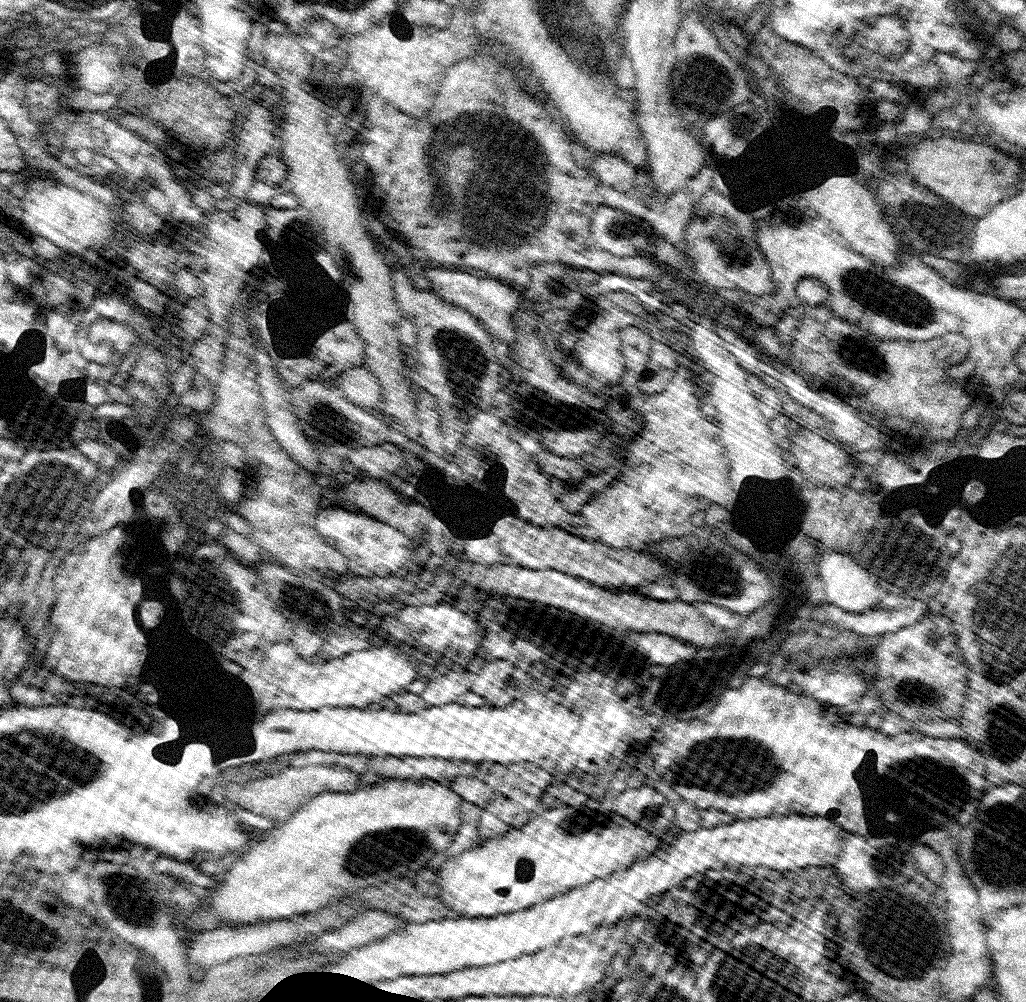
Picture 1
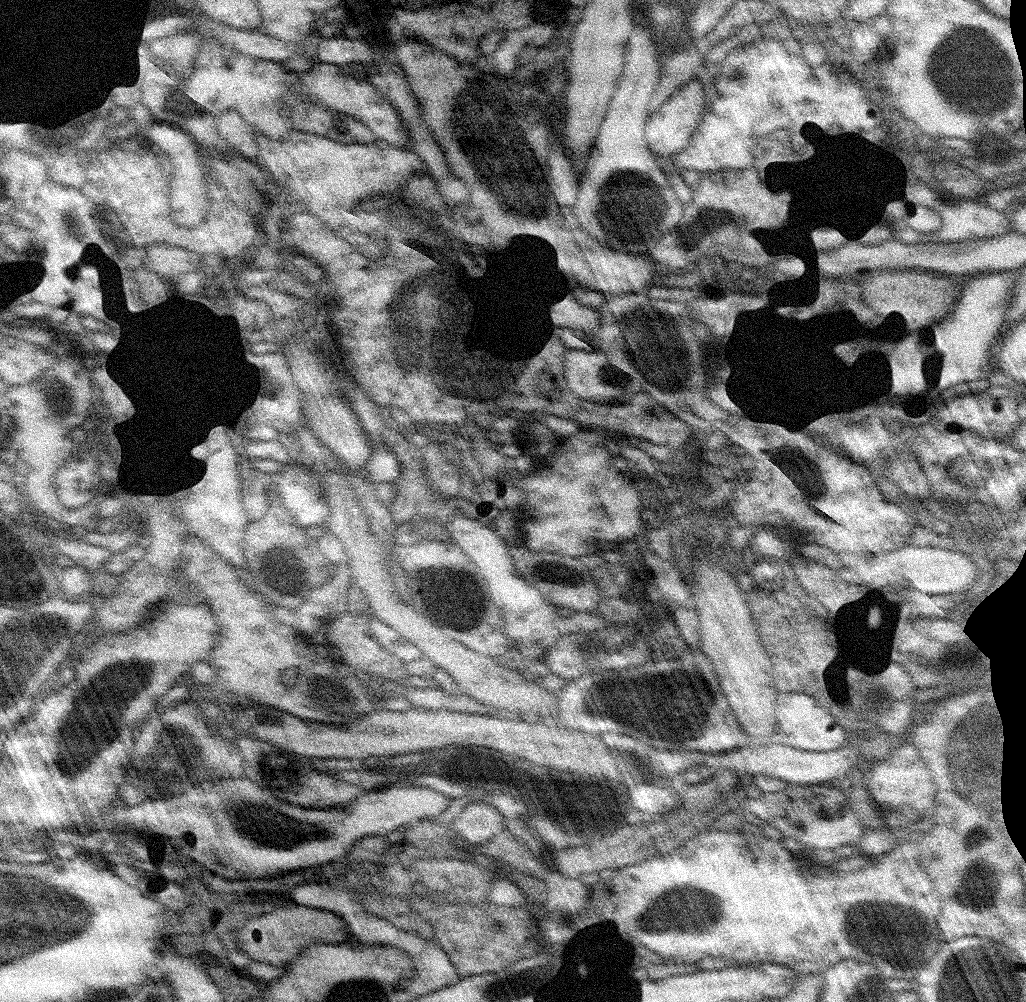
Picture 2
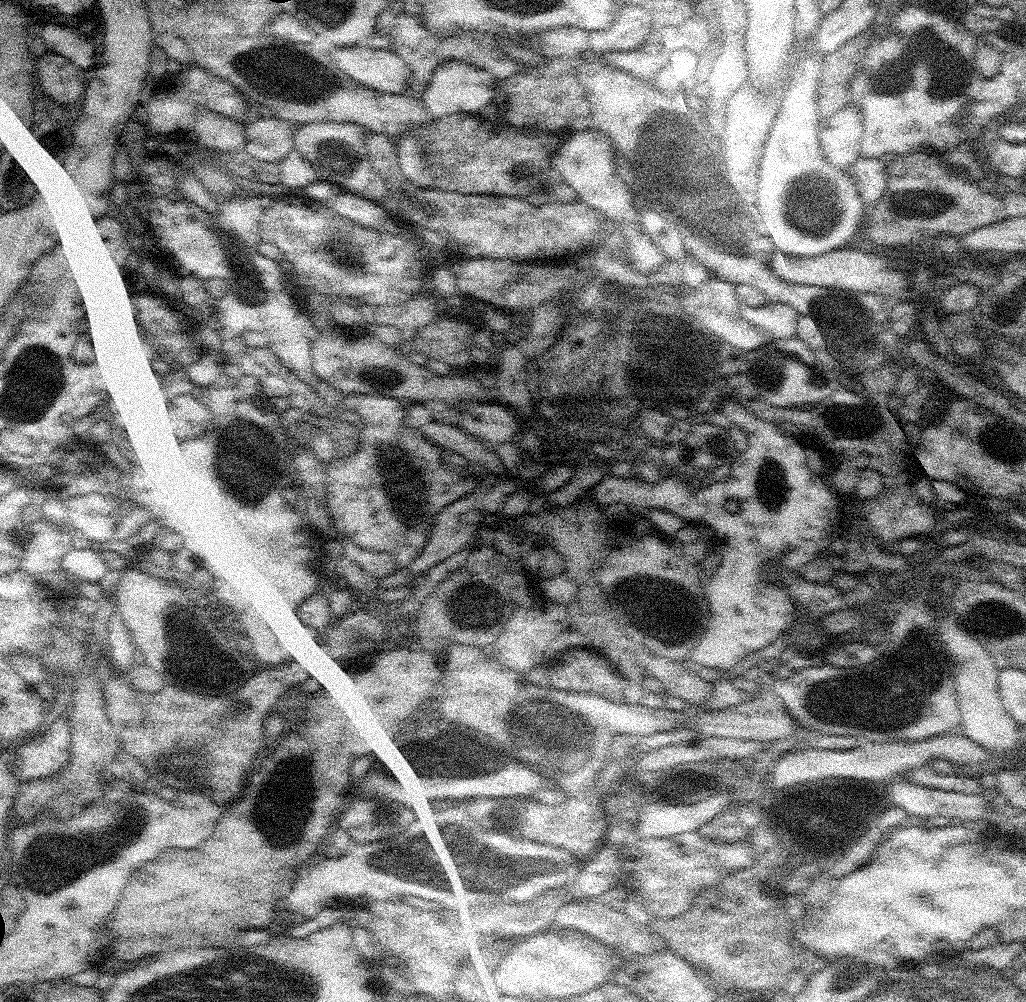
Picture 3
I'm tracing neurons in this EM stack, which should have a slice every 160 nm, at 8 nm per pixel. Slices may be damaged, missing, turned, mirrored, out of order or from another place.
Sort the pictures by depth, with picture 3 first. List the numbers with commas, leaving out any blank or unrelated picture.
3, 2, 1

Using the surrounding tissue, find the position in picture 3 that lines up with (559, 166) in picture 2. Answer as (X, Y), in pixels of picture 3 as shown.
(740, 166)

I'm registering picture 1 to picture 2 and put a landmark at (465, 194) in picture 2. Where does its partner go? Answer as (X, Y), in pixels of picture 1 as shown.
(536, 72)

